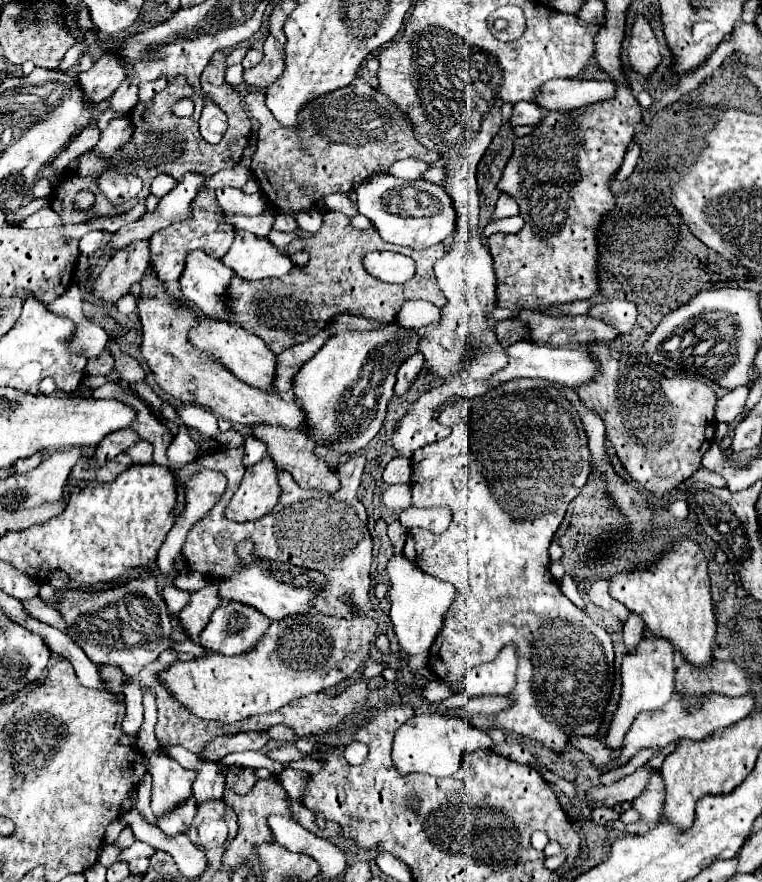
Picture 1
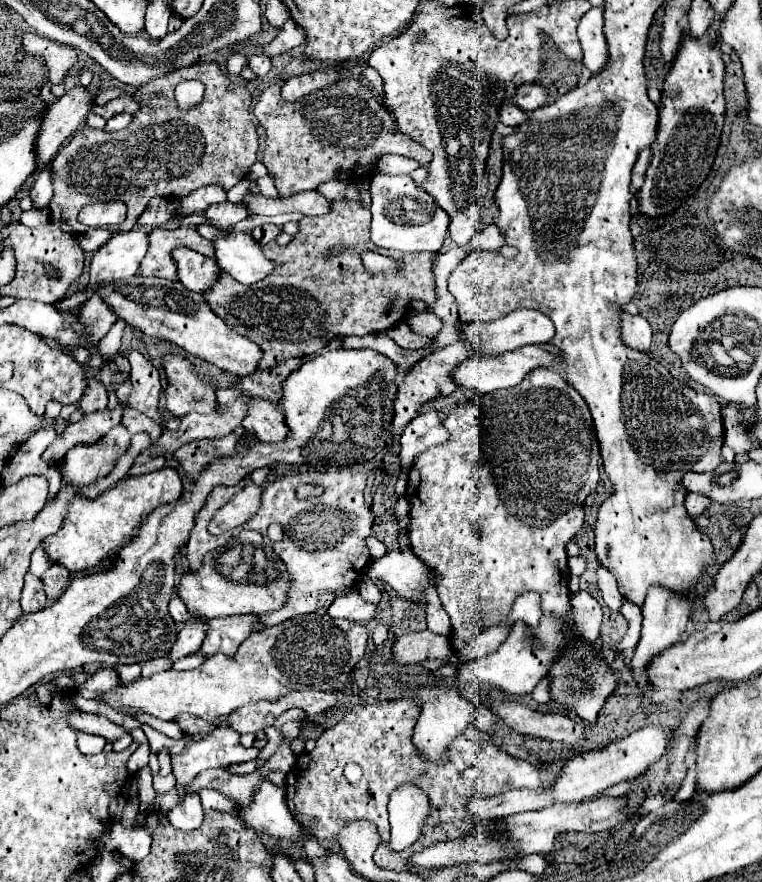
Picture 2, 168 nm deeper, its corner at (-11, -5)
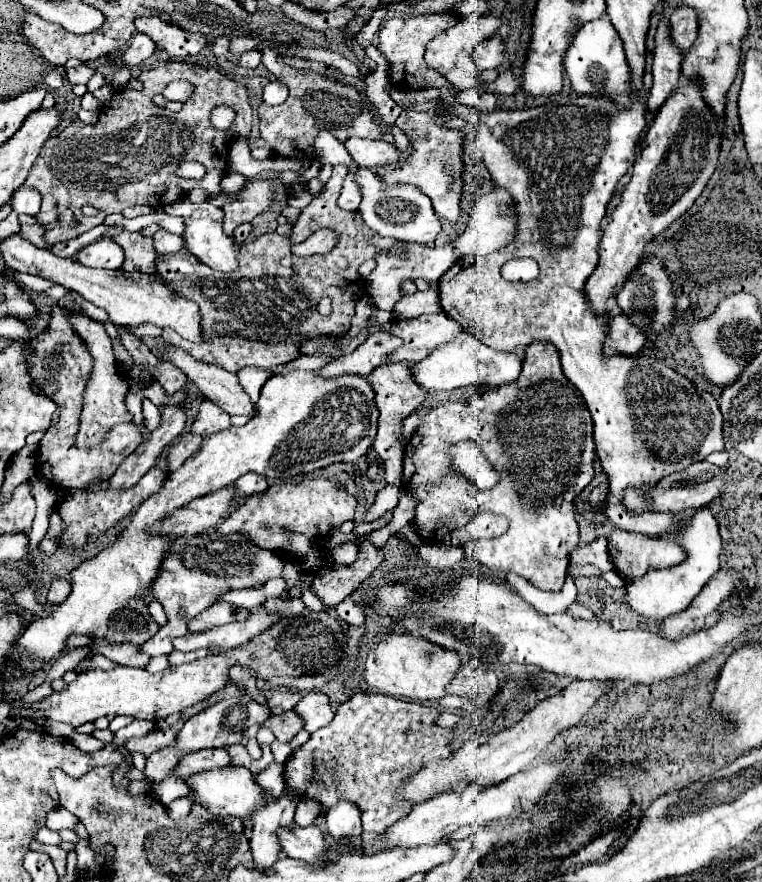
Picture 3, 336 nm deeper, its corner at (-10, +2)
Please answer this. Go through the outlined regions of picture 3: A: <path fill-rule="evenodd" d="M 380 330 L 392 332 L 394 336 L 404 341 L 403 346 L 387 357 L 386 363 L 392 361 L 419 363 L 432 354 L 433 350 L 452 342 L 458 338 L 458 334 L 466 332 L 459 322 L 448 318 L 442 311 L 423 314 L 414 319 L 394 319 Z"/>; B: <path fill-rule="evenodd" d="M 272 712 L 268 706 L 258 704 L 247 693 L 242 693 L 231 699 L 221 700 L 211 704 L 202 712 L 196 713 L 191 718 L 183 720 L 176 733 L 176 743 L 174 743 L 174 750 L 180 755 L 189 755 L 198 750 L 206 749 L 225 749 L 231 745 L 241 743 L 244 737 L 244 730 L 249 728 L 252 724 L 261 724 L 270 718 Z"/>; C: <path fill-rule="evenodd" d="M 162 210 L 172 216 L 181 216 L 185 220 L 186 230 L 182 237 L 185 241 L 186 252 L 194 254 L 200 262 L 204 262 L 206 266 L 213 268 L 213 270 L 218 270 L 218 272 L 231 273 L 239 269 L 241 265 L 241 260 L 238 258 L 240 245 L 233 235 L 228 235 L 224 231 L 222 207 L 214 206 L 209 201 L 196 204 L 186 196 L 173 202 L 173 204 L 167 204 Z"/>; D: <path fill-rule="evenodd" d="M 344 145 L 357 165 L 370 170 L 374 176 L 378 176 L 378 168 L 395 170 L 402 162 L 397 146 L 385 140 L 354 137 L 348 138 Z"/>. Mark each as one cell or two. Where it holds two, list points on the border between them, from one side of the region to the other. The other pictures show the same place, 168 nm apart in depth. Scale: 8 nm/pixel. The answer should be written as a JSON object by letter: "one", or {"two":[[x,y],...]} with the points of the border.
{"A":"one","B":"one","C":"one","D":"one"}

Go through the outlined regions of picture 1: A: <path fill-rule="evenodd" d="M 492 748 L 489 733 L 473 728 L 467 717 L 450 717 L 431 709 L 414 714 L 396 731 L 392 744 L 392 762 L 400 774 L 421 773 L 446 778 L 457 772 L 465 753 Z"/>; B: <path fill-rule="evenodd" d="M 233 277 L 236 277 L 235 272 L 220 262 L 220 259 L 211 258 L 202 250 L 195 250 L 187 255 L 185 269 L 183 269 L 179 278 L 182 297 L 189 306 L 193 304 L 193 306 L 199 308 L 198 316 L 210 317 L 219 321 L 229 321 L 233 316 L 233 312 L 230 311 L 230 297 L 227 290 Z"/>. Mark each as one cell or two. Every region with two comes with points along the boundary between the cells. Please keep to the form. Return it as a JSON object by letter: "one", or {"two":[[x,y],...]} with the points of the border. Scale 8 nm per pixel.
{"A":"one","B":"one"}

